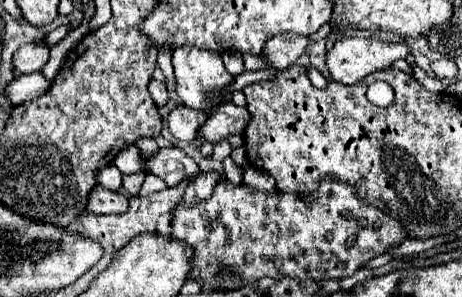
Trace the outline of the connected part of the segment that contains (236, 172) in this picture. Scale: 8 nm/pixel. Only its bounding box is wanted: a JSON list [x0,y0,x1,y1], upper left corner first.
[222,157,244,183]

